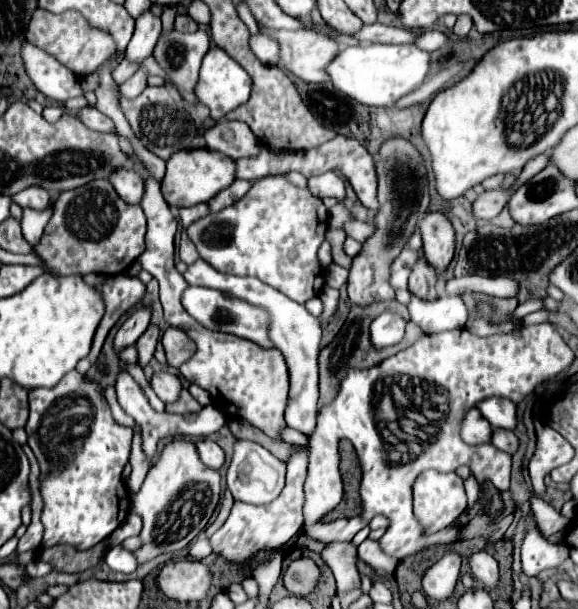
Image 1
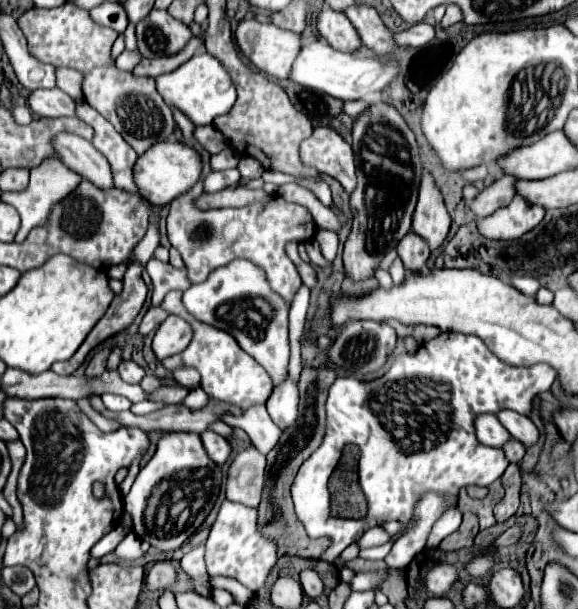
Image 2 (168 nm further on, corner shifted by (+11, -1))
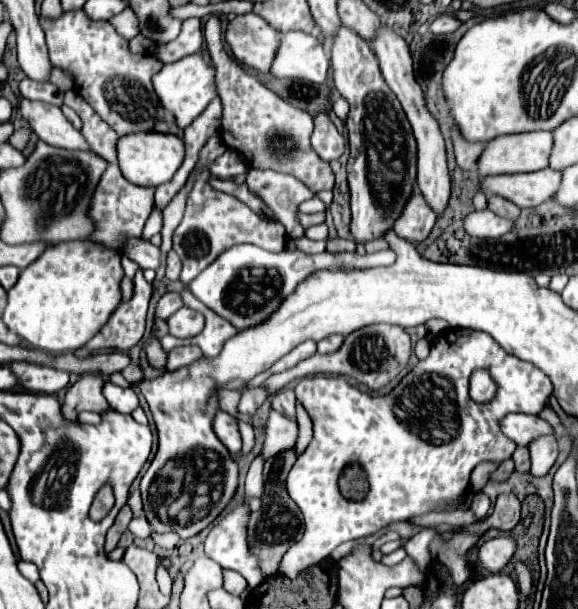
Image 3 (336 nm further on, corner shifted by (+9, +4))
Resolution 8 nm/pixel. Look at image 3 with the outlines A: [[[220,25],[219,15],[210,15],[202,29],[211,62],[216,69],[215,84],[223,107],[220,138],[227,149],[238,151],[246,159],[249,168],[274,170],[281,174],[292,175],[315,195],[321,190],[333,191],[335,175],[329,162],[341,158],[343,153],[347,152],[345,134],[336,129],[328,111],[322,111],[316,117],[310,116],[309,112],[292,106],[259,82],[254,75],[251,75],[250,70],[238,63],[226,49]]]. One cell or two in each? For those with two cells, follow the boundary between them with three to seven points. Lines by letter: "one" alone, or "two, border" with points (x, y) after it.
A: two, border (313, 117), (310, 145), (320, 157), (328, 162)

